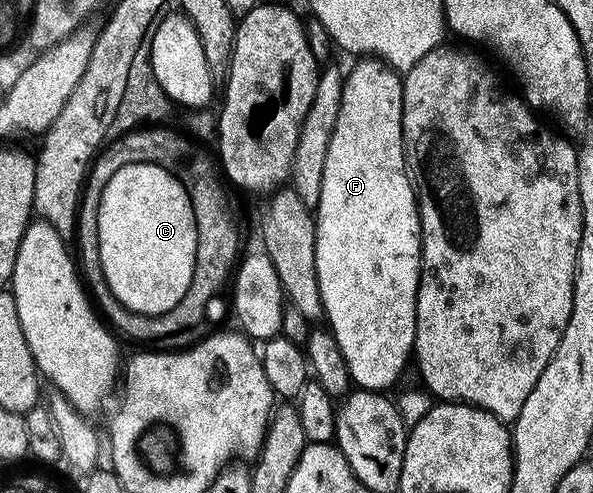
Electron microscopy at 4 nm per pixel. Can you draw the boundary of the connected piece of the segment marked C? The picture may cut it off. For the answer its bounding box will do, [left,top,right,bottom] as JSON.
[97,162,196,314]

